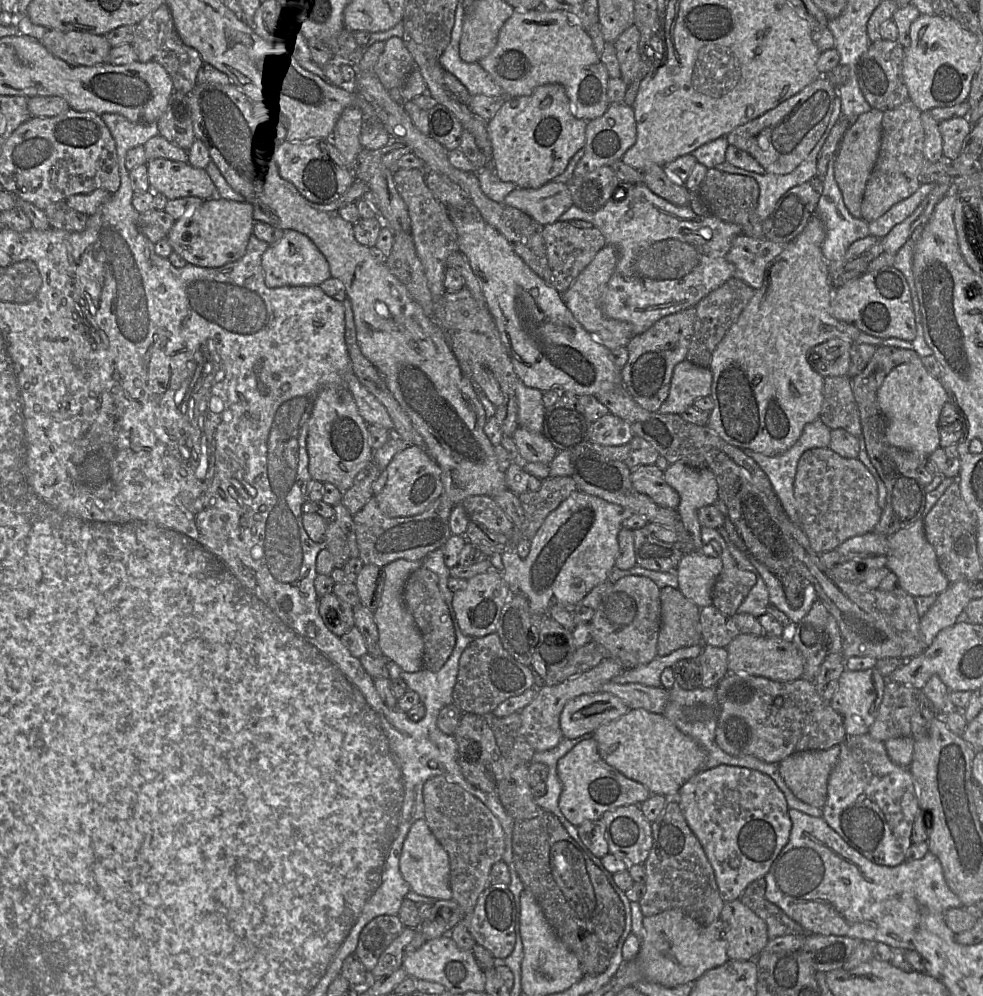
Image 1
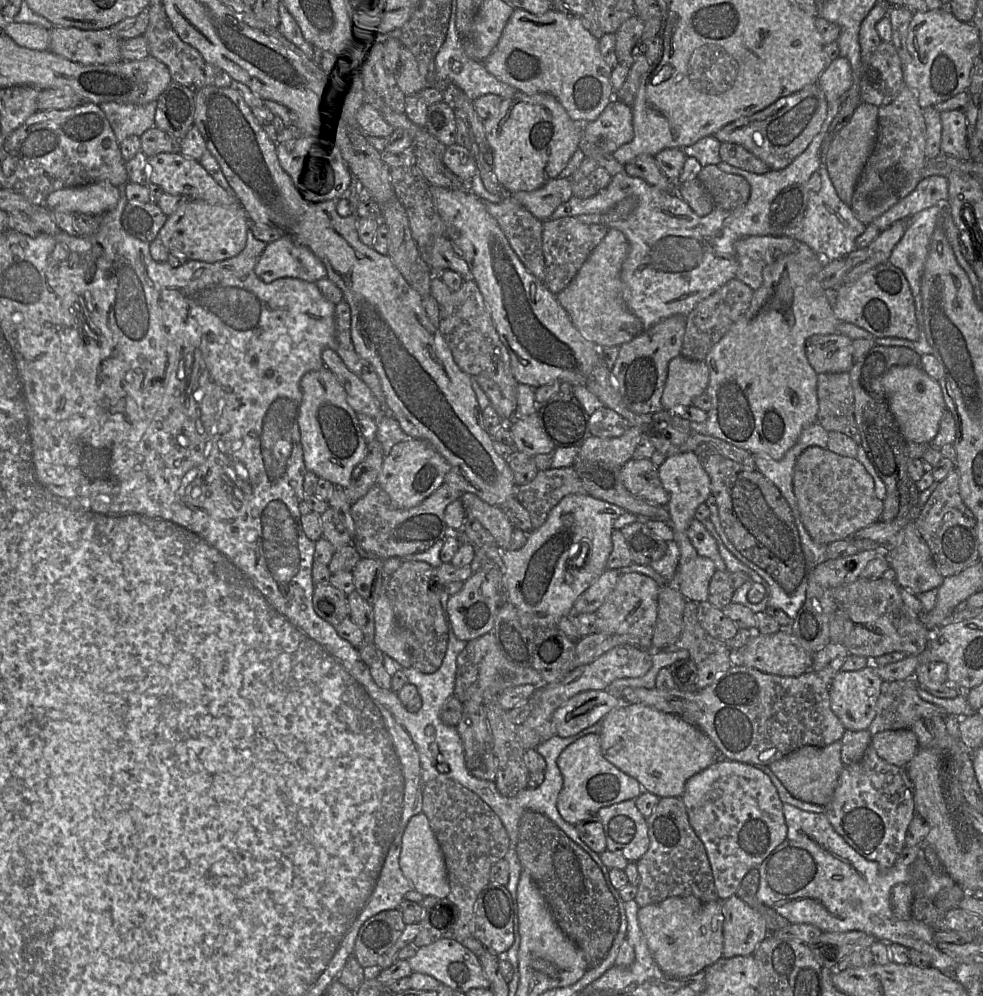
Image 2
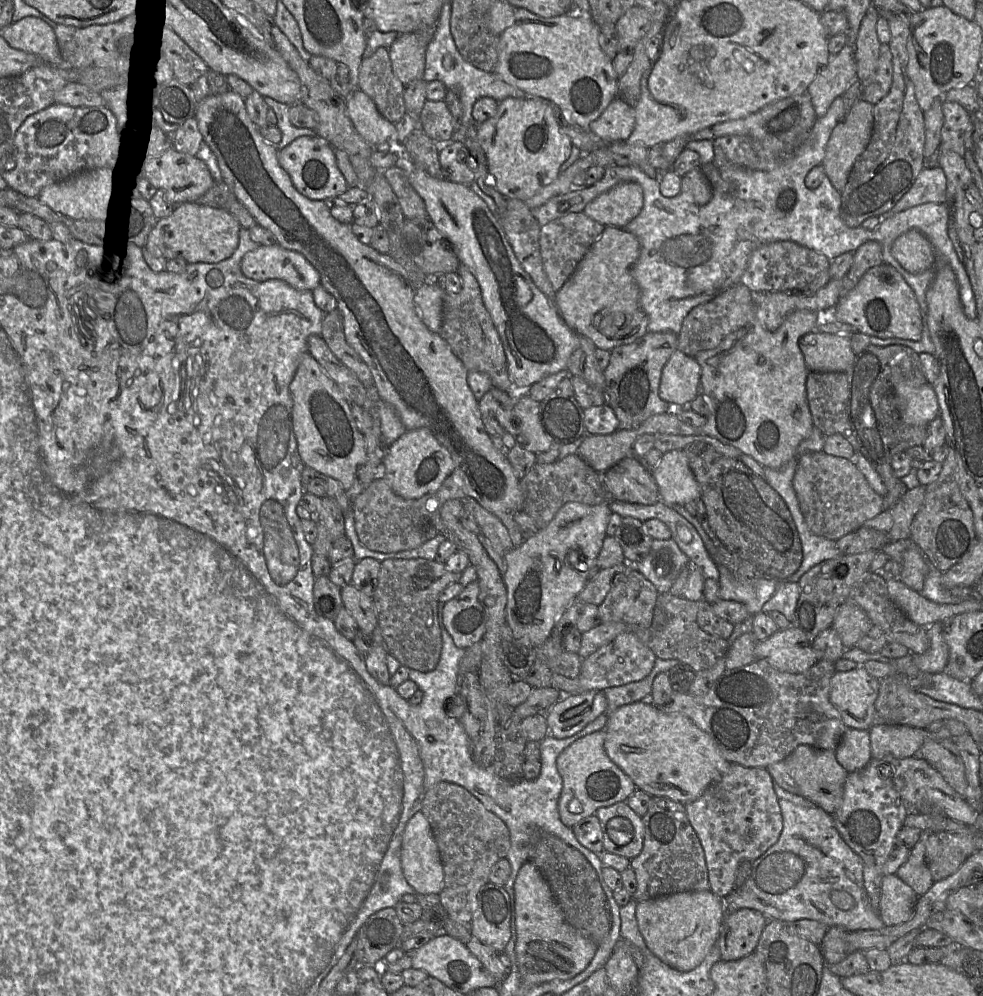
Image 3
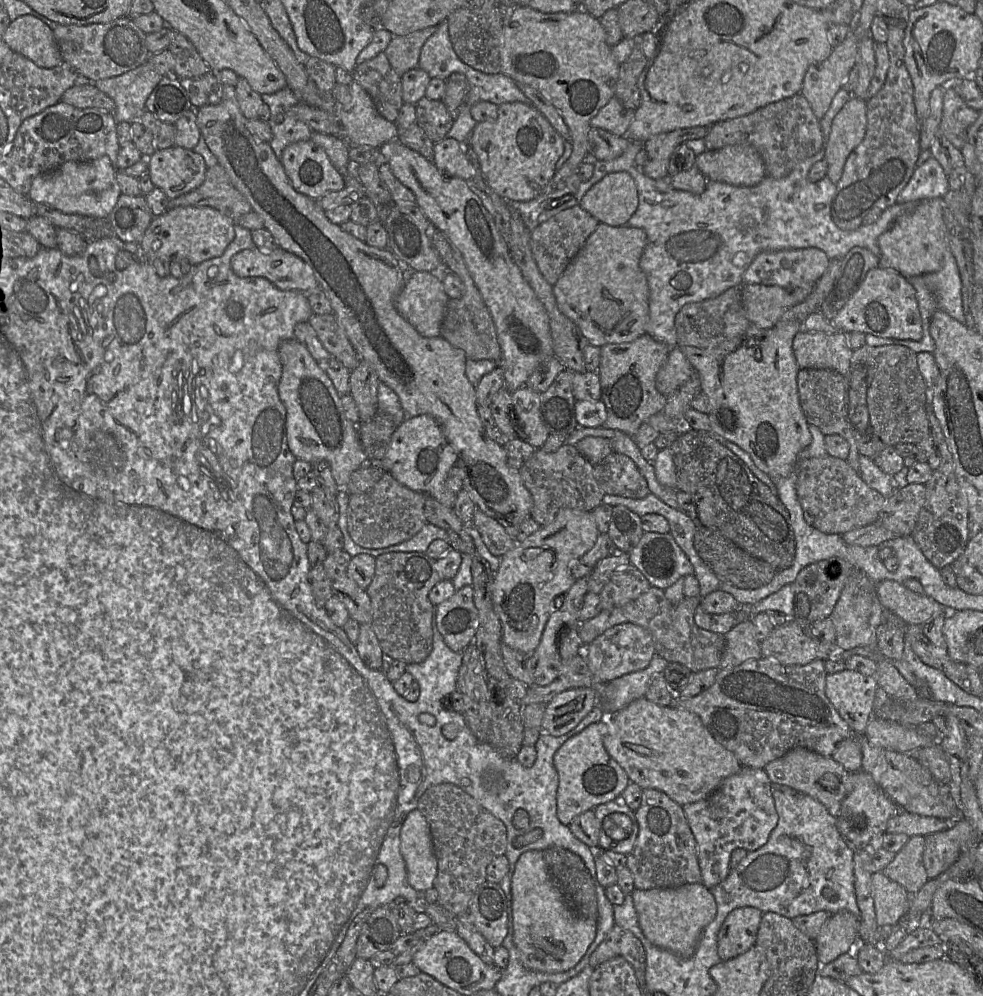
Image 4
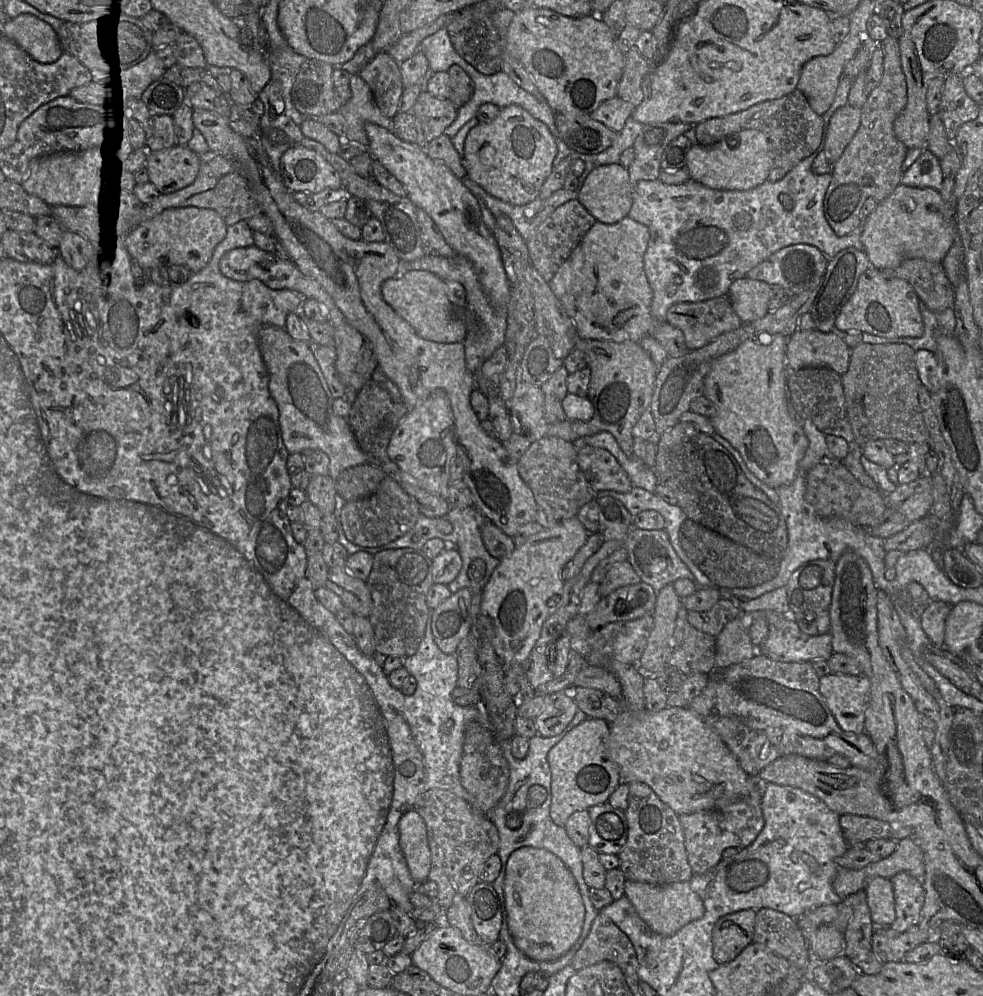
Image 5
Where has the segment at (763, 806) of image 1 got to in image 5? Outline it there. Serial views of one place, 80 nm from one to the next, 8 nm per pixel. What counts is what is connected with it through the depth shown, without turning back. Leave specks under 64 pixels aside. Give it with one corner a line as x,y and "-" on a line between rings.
761,784
761,787
755,787
746,797
724,808
680,815
687,859
694,874
704,874
716,867
723,859
722,853
726,848
745,848
756,839
765,823
762,795
763,785

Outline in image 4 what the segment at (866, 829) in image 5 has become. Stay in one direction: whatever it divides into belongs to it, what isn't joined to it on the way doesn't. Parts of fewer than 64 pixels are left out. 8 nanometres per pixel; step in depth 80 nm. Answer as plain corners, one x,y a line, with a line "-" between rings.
903,811
890,818
887,822
886,833
902,833
908,836
926,836
940,832
953,826
955,820
945,820
933,816
921,816

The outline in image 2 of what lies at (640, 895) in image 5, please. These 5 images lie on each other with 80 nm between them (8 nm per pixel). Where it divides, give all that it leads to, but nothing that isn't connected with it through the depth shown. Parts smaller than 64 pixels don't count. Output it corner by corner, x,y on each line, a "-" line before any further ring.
694,896
670,897
640,907
638,921
649,951
661,969
671,978
694,975
723,957
723,900
702,902

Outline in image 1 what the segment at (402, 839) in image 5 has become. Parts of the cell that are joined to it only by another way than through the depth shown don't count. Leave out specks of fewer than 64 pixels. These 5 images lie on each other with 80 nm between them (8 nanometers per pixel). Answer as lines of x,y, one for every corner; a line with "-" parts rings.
415,821
405,838
400,857
400,872
415,893
434,900
452,899
450,862
445,848
432,833
427,821

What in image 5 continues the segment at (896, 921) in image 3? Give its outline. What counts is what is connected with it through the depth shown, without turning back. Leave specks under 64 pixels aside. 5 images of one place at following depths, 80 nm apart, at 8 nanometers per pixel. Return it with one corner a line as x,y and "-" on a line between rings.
880,876
874,877
866,885
865,891
873,924
876,927
890,927
896,916
891,880

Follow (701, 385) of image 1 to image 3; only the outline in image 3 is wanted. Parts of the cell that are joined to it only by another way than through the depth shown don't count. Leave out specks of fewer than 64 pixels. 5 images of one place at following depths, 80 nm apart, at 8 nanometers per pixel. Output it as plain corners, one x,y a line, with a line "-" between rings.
676,349
662,369
659,397
669,404
688,406
700,393
700,375
695,358

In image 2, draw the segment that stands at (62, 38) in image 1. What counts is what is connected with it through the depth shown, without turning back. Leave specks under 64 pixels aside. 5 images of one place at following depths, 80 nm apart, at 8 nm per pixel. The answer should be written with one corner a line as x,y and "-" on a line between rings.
50,21
48,22
52,26
50,30
50,52
81,65
113,64
122,60
121,45
124,40
121,40
112,28
81,30
55,27

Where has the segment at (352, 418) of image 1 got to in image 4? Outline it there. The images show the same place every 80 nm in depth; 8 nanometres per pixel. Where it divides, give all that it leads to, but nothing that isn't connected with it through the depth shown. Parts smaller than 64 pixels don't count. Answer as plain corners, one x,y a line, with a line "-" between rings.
295,338
281,342
278,349
282,375
278,386
279,398
286,408
286,433
289,449
297,459
313,463
325,460
339,488
345,487
351,473
367,463
360,443
357,426
344,412
341,396
332,381

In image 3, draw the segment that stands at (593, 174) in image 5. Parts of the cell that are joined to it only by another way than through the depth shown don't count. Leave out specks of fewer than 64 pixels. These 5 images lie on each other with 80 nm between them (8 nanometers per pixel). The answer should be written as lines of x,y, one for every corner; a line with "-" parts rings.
622,182
589,202
583,213
604,226
623,228
637,217
642,207
641,186
634,182

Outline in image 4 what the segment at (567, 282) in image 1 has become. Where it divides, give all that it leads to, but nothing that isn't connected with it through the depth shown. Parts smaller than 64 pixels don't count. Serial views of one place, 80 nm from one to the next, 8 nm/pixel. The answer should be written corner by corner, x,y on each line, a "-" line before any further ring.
578,204
557,213
531,232
532,255
539,271
551,286
561,277
598,225
597,219

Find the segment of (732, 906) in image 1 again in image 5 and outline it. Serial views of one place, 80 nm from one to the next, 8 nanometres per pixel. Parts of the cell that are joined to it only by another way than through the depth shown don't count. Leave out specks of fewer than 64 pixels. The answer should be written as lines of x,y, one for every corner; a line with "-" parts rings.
745,909
721,917
712,931
713,957
718,964
735,959
753,942
756,910

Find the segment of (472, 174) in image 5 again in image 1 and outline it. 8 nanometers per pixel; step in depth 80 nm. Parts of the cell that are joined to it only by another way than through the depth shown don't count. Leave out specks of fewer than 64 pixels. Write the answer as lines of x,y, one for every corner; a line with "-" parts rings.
546,84
529,96
507,99
487,123
496,175
521,189
547,184
562,174
571,158
584,148
587,122
573,116
569,98
560,84

